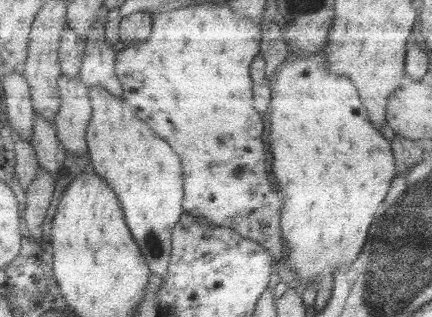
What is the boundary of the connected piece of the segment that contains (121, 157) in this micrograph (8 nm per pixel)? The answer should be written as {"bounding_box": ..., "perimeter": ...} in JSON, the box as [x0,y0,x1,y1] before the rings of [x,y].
{"bounding_box":[85,87,183,279],"perimeter":[[[89,87],[87,97],[91,108],[91,116],[85,127],[89,170],[99,174],[109,184],[111,191],[115,192],[125,224],[141,256],[145,258],[150,274],[163,279],[170,254],[170,234],[183,213],[182,169],[179,157],[164,140],[161,140],[135,116],[133,108],[129,107],[122,98],[109,95],[103,87]]]}

